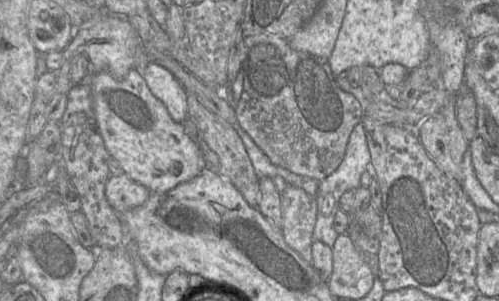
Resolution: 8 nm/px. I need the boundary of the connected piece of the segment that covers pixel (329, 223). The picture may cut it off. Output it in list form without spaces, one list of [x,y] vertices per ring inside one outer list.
[[[360,122],[353,129],[346,147],[346,152],[338,168],[319,182],[316,195],[317,220],[313,231],[313,241],[321,241],[333,247],[339,234],[334,228],[334,219],[340,209],[339,201],[344,192],[356,190],[360,186],[361,175],[368,169],[371,163],[371,155],[367,144],[364,125]]]

